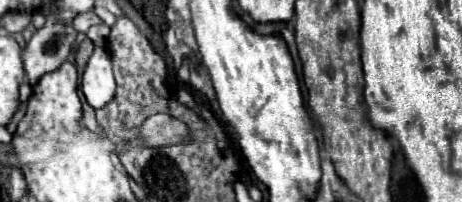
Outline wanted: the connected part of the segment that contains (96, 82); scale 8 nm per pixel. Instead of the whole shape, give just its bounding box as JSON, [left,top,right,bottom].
[81,46,115,108]

